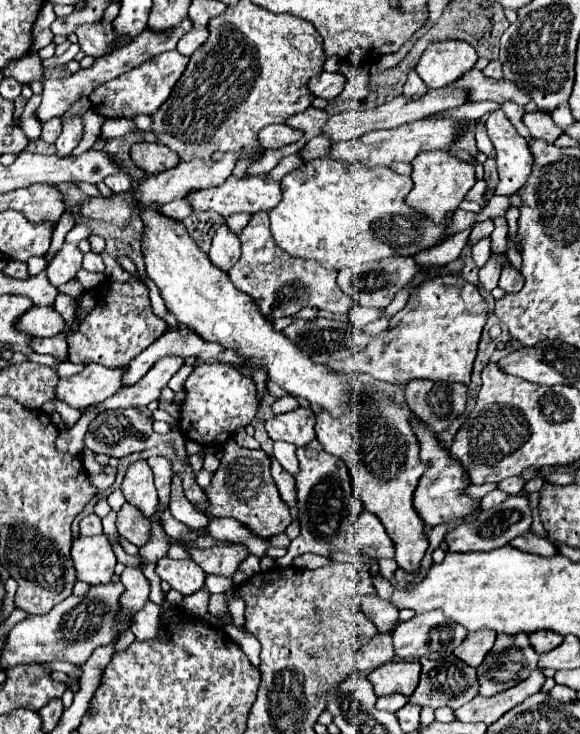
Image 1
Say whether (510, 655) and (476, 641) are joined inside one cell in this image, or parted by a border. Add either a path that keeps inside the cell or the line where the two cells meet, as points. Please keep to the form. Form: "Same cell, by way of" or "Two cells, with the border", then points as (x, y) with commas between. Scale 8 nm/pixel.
Two cells, with the border (476, 669), (481, 665), (481, 662), (483, 662), (485, 656), (496, 645)

